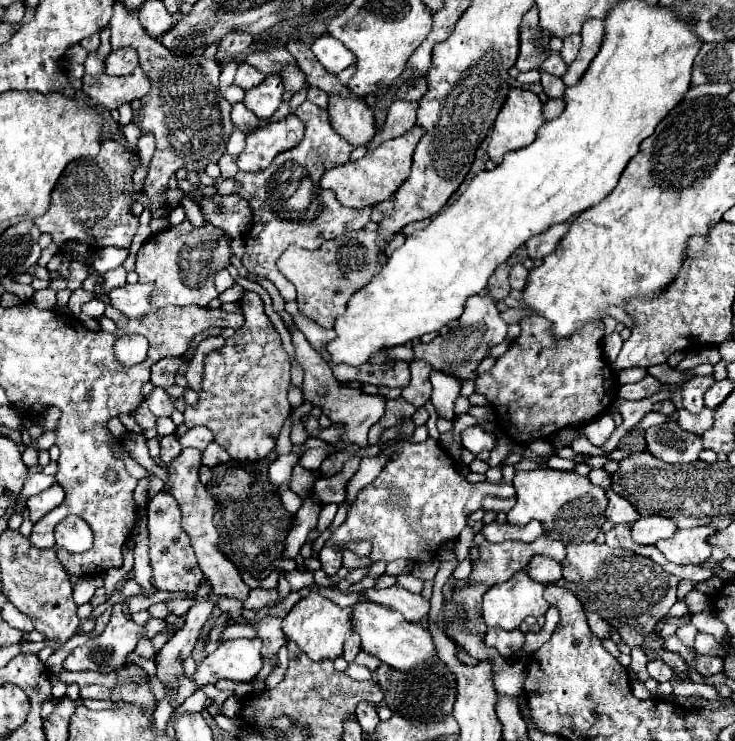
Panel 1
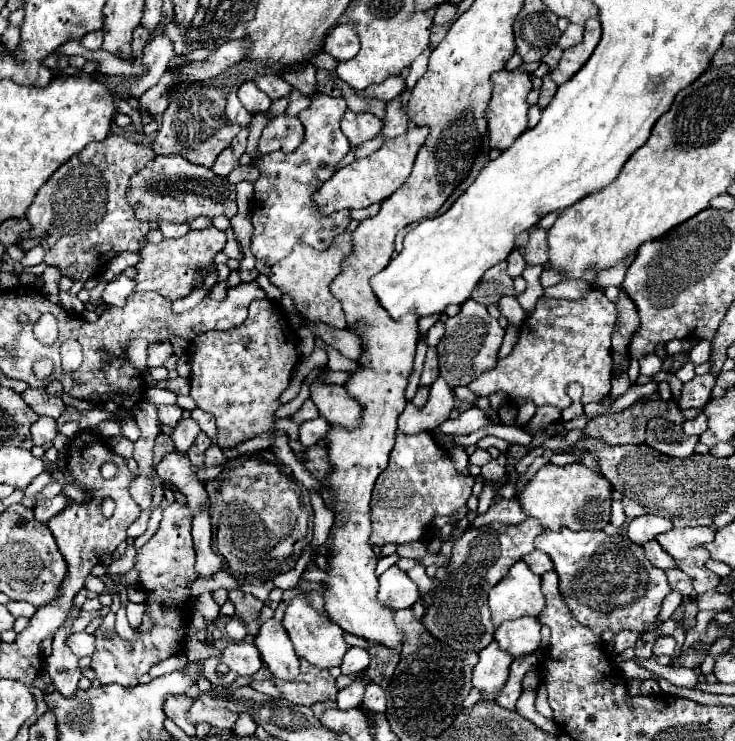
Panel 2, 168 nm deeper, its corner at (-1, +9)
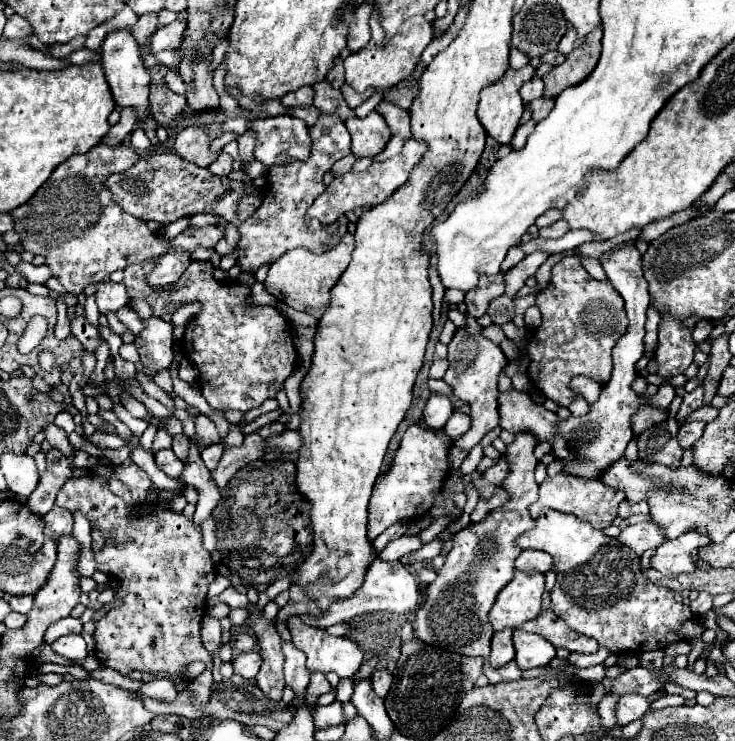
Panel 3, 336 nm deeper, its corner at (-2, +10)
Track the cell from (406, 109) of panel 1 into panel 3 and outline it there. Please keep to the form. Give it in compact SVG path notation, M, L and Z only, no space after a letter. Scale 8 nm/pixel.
M347 154L345 158L341 158L341 160L331 168L331 172L335 172L335 174L345 174L345 172L349 172L349 170L353 168L355 160L357 160L355 154Z

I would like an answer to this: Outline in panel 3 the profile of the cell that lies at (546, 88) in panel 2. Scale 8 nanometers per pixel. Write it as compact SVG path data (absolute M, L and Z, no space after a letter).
M541 96L541 98L533 100L533 102L529 104L529 106L531 106L531 110L533 110L533 120L535 120L535 122L543 120L543 118L551 112L553 102L555 102L555 100L551 100L549 96Z

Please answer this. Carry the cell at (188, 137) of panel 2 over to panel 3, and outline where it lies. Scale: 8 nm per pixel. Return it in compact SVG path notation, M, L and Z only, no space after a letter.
M185 126L179 128L179 132L173 138L171 144L173 152L179 154L181 158L207 168L213 160L217 160L219 152L211 150L211 136L207 132L207 126Z

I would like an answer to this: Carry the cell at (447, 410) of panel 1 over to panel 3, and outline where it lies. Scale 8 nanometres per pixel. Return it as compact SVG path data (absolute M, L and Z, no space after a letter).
M433 394L423 408L423 418L427 426L433 430L443 428L443 424L451 418L451 414L453 414L453 404L449 396L443 396L443 394Z

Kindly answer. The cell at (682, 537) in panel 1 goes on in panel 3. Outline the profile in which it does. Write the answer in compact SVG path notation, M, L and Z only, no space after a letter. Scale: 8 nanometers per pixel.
M685 532L675 540L665 540L651 560L651 566L665 576L669 574L681 574L681 572L693 572L697 568L695 564L695 552L699 546L707 546L711 540L705 534L699 532Z

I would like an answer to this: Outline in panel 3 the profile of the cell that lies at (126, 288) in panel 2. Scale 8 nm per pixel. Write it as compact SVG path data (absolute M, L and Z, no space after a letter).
M115 282L97 284L95 298L97 298L97 306L99 306L101 314L107 314L111 310L119 310L129 302L127 288L123 282L121 284L115 284Z

